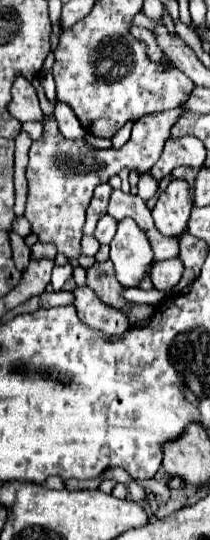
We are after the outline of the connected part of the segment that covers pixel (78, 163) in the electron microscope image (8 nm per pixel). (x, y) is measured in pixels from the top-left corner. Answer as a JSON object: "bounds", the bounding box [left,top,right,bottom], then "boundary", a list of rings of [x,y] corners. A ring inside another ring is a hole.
{"bounds":[25,86,187,259],"boundary":[[[38,86],[36,91],[40,107],[49,117],[49,121],[45,123],[45,131],[41,139],[33,141],[29,149],[29,165],[27,165],[29,195],[27,195],[25,217],[31,223],[31,233],[35,233],[41,243],[53,243],[57,251],[63,253],[67,259],[79,259],[81,235],[83,235],[81,229],[85,223],[85,211],[89,207],[93,189],[99,183],[109,181],[111,175],[117,175],[121,169],[137,171],[139,175],[147,173],[157,163],[165,139],[169,139],[171,127],[181,119],[181,115],[187,113],[187,107],[179,105],[169,111],[141,117],[133,125],[131,139],[121,149],[95,149],[89,147],[83,139],[75,139],[75,141],[63,139],[55,119],[49,115],[51,105],[42,86]]]}

